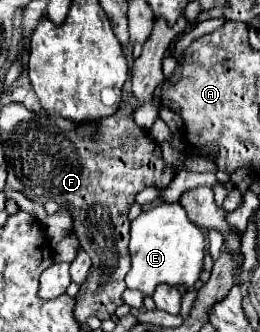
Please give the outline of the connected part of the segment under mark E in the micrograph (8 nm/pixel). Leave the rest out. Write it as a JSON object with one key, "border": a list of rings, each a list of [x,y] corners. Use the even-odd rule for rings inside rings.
{"border":[[[158,204],[146,212],[142,212],[132,222],[130,234],[130,256],[132,268],[126,274],[128,288],[140,290],[146,296],[152,296],[158,310],[178,314],[182,292],[172,286],[192,288],[202,272],[206,254],[206,234],[200,226],[196,226],[188,216],[182,204]],[[168,284],[168,286],[166,286]],[[158,286],[158,288],[156,288]],[[156,288],[156,292],[154,292]]]}

